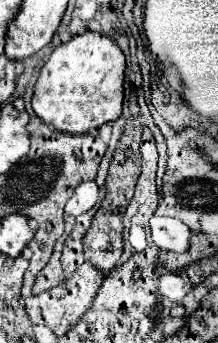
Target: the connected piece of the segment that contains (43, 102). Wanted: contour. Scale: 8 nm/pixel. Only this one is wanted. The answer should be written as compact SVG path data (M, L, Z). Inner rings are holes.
M94 31L78 33L68 43L58 45L42 67L34 87L32 107L42 121L52 123L58 131L84 135L122 115L124 71L124 53L108 35Z

